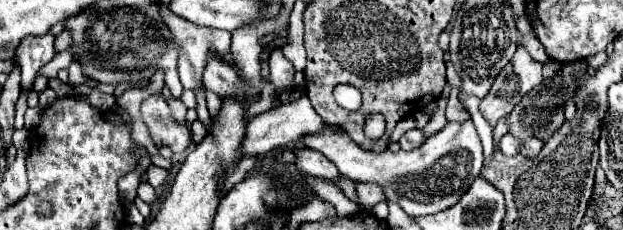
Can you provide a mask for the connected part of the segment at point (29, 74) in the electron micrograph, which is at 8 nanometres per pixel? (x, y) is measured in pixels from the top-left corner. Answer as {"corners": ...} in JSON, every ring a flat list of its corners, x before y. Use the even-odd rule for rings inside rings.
{"corners":[[56,35,24,37,22,45,16,49,16,59,22,67,22,93,28,93,32,89,38,71,56,55,54,39]]}

